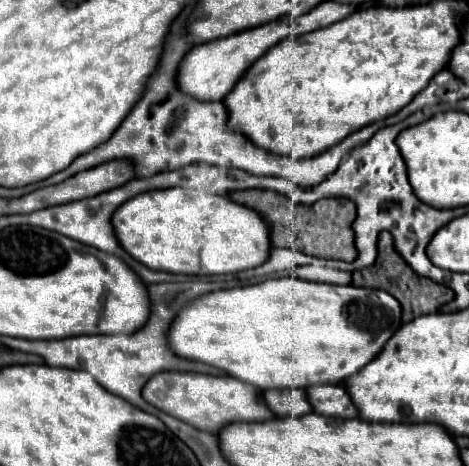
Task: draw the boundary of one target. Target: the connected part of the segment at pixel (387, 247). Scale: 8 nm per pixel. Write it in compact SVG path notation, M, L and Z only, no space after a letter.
M382 232L378 236L378 258L376 258L374 266L364 268L360 272L352 272L352 284L362 286L362 288L386 290L390 296L394 296L402 306L402 322L410 322L422 314L428 314L428 312L434 312L440 308L440 294L442 294L440 284L414 274L412 268L400 258L400 254L396 254L392 236L388 232Z

